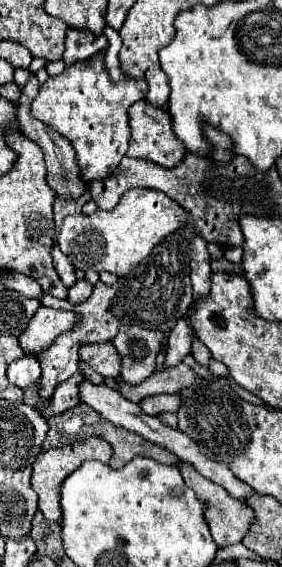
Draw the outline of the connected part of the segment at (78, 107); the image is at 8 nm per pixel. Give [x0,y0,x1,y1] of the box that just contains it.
[31,50,147,180]

